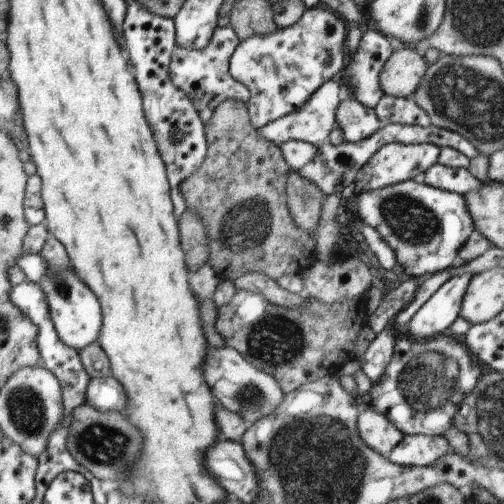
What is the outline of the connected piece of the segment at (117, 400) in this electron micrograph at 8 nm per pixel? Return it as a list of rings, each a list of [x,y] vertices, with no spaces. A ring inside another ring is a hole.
[[[90,378],[85,392],[85,404],[99,412],[121,411],[125,406],[125,392],[115,378]]]

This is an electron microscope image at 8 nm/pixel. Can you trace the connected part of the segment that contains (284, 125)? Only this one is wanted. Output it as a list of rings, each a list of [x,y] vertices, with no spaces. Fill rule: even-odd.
[[[327,80],[307,99],[307,102],[298,111],[291,112],[290,115],[282,116],[281,119],[275,119],[274,122],[267,123],[259,128],[259,136],[262,136],[263,140],[268,140],[271,144],[275,144],[275,146],[290,140],[309,142],[315,147],[324,143],[327,141],[327,136],[329,136],[333,127],[336,126],[335,108],[340,102],[339,85],[340,83],[336,80]]]

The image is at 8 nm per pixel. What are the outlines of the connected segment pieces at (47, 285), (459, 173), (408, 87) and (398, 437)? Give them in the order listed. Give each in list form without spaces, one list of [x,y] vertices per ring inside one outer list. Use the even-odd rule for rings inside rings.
[[[47,237],[39,256],[45,260],[45,264],[49,268],[49,276],[43,278],[41,282],[35,282],[35,284],[45,294],[45,302],[47,302],[49,316],[57,338],[65,346],[76,351],[86,348],[87,344],[95,343],[97,336],[99,336],[99,328],[101,328],[101,312],[99,312],[97,298],[89,292],[89,288],[81,280],[75,278],[75,274],[71,274],[65,250],[59,241],[55,240],[55,237]]]
[[[438,162],[419,177],[419,180],[433,188],[440,188],[447,192],[459,193],[461,196],[485,186],[485,180],[479,180],[472,176],[467,169],[449,168]]]
[[[403,48],[391,54],[378,74],[383,95],[410,97],[425,77],[425,62],[417,51]]]
[[[370,405],[359,414],[355,428],[358,429],[363,444],[367,444],[371,450],[384,457],[388,457],[403,438],[399,429],[394,428],[393,422]]]

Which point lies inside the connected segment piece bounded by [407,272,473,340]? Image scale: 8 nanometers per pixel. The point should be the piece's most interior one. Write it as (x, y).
(435, 315)

